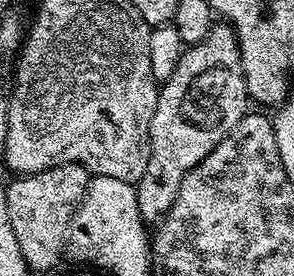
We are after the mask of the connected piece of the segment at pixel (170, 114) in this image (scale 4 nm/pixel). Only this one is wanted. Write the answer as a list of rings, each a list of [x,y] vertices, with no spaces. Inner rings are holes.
[[[213,23],[203,42],[185,47],[174,74],[159,85],[158,91],[160,97],[148,131],[146,174],[135,185],[138,210],[145,222],[159,221],[167,214],[182,178],[202,163],[250,111],[240,47],[232,25]]]

